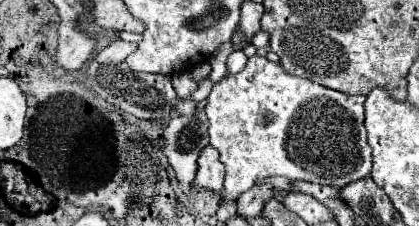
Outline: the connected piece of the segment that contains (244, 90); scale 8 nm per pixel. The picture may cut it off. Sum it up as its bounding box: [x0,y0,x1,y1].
[204,57,372,205]

